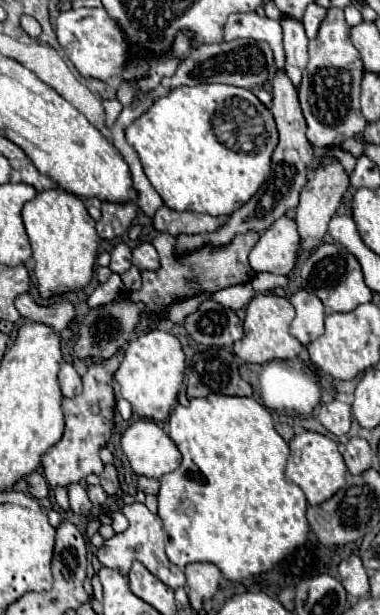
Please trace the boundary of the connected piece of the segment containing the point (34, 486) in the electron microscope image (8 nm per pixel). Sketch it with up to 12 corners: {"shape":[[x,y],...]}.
{"shape":[[41,473],[27,477],[29,493],[37,499],[49,495],[49,483]]}

